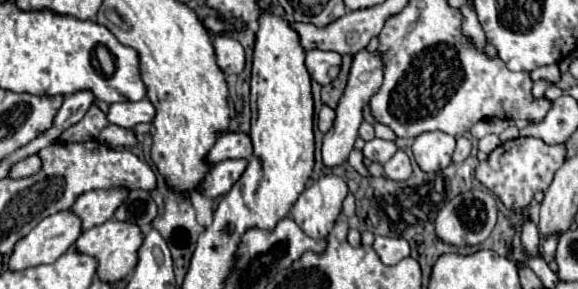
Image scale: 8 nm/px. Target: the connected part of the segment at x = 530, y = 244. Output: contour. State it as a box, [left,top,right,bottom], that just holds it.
[520,219,540,257]

